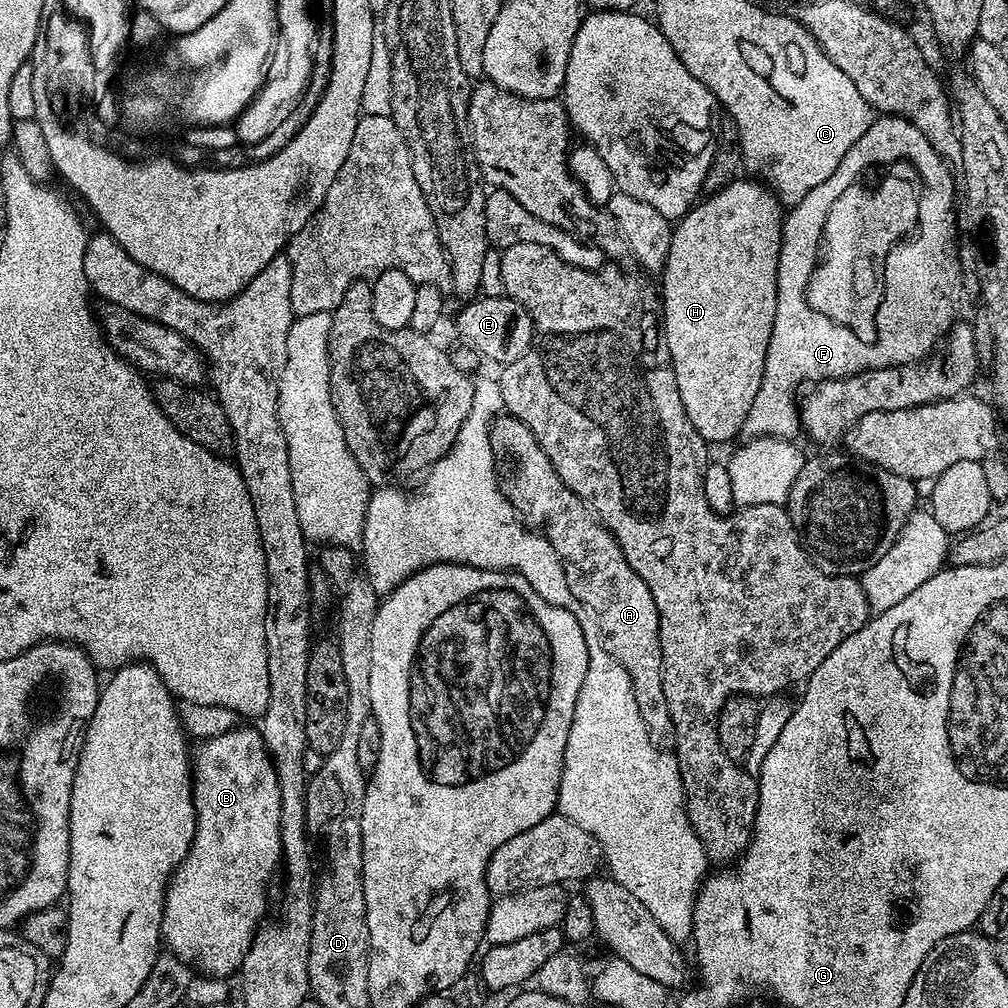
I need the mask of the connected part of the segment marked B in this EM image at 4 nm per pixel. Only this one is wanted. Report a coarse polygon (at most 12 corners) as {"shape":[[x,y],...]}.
{"shape":[[255,727],[191,753],[196,829],[163,947],[228,978],[282,868]]}

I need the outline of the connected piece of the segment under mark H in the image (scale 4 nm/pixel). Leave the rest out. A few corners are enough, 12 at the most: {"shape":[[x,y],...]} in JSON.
{"shape":[[731,180],[675,221],[662,335],[694,430],[739,437],[782,205]]}

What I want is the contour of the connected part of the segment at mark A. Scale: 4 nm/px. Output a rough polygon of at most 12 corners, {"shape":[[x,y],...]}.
{"shape":[[501,414],[502,494],[554,546],[629,675],[650,742],[676,747],[658,610],[530,426]]}

